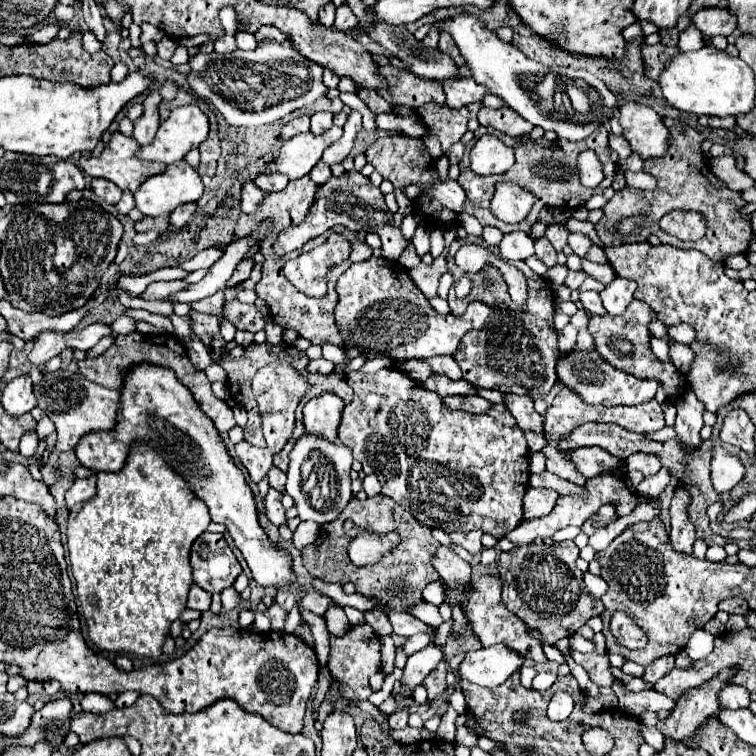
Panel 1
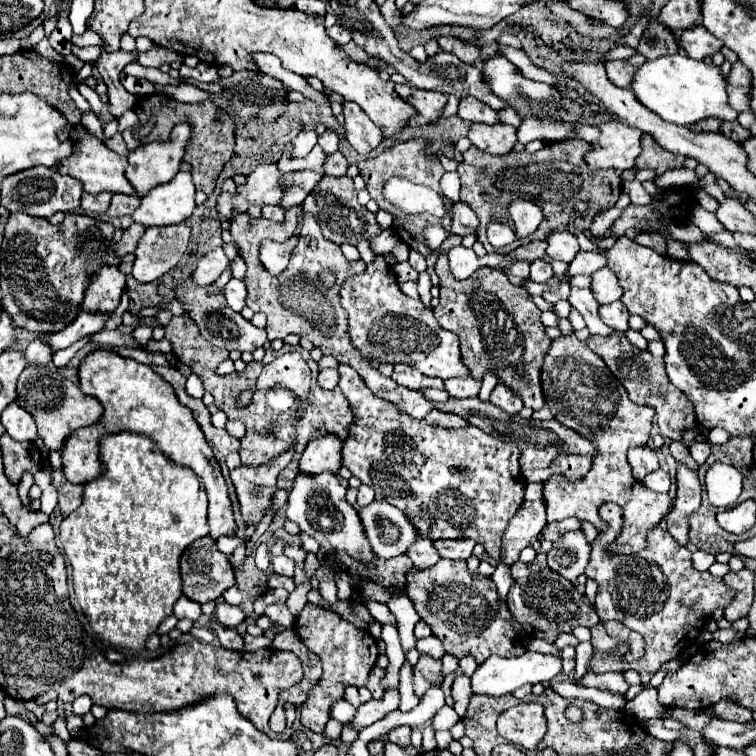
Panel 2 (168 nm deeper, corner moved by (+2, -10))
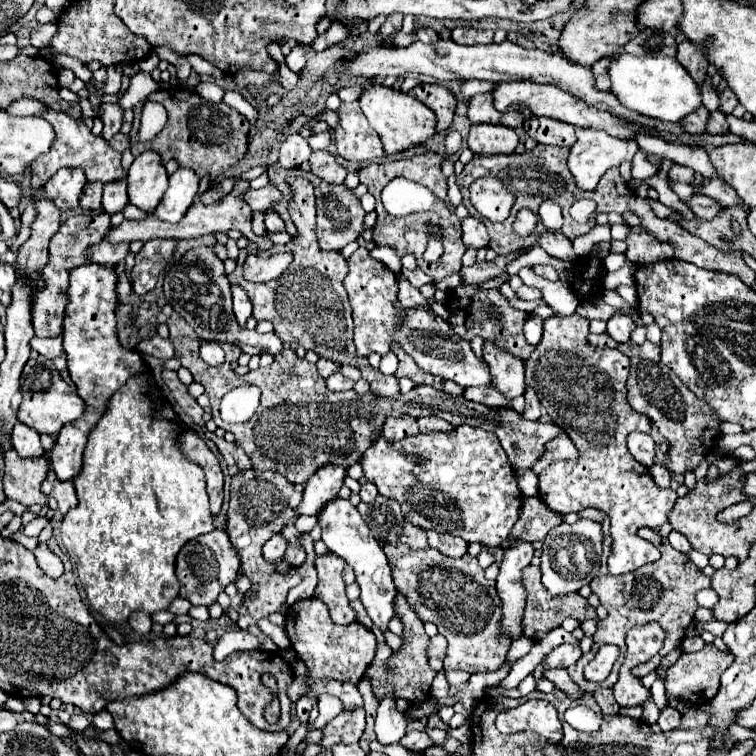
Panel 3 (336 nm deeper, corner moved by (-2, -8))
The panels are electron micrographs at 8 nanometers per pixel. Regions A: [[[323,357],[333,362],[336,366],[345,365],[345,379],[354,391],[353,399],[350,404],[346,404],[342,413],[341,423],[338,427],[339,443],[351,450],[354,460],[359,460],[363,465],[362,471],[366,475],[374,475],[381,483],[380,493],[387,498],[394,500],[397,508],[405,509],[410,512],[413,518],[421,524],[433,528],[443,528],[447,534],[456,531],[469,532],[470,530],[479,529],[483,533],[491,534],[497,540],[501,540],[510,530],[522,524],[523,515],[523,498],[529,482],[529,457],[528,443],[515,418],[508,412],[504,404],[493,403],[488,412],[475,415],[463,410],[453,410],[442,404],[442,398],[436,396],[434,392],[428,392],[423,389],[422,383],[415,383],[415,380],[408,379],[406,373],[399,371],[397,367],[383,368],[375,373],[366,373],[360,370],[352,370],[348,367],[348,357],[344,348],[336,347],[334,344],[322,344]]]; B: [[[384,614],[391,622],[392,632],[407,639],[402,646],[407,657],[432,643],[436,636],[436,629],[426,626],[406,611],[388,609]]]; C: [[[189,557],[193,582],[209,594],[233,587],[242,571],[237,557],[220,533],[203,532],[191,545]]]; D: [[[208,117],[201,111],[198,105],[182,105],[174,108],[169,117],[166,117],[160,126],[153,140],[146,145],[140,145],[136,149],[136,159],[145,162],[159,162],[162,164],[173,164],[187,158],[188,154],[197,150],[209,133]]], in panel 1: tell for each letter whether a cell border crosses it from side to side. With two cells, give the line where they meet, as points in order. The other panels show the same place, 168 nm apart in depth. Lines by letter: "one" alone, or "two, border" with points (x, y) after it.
A: one
B: two, border (407, 639), (413, 634), (424, 632), (431, 641)
C: one
D: one

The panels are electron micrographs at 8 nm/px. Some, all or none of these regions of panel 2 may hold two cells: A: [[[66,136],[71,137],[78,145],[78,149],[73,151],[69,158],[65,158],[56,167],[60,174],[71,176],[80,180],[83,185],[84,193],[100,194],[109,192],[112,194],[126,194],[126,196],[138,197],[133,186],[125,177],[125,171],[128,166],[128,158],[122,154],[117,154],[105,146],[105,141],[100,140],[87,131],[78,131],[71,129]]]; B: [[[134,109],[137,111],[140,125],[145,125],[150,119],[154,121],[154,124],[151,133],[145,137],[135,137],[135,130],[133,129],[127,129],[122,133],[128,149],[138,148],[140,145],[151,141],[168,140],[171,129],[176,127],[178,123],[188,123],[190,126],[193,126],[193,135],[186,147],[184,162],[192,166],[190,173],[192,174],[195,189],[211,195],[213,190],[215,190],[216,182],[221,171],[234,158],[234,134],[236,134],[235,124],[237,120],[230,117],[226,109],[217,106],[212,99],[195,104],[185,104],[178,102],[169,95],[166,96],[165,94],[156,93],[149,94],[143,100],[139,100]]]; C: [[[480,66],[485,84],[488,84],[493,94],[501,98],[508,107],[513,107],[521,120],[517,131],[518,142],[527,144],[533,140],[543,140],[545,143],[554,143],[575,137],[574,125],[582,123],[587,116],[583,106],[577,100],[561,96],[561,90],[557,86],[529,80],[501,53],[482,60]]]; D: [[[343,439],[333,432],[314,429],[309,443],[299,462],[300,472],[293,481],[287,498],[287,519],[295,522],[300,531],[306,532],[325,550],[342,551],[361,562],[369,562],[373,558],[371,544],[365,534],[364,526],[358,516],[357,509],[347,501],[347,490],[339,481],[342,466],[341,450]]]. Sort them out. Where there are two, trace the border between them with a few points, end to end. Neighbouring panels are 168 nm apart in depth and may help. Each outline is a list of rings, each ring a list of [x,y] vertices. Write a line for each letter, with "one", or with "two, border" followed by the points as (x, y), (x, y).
A: one
B: one
C: one
D: two, border (300, 471), (304, 473), (318, 473), (328, 470), (337, 474)

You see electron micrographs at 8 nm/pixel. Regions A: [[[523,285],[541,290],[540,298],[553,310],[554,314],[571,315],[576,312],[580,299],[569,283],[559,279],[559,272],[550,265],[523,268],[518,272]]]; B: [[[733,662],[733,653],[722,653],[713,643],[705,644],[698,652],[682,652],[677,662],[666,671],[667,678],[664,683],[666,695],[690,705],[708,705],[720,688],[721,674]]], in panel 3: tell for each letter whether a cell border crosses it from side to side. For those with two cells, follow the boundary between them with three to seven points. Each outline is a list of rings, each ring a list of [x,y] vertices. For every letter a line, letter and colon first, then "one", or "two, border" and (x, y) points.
A: two, border (531, 269), (549, 280), (559, 280)
B: one

